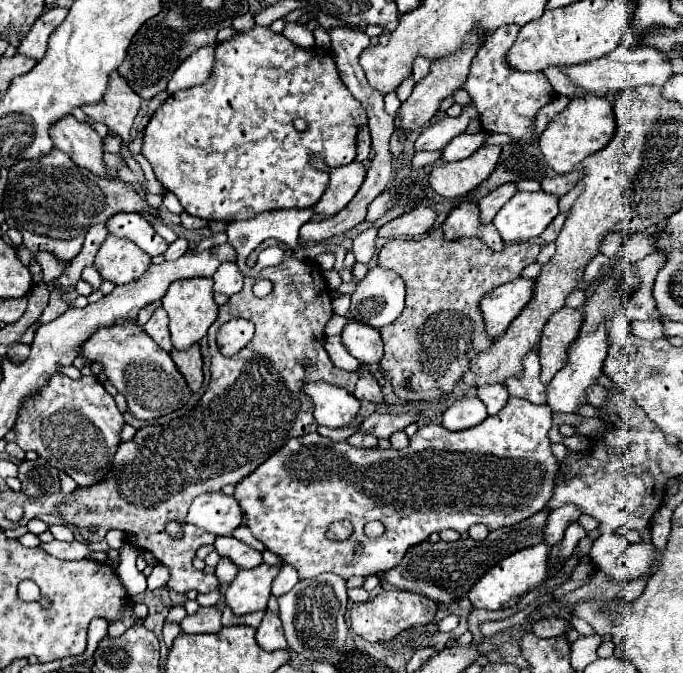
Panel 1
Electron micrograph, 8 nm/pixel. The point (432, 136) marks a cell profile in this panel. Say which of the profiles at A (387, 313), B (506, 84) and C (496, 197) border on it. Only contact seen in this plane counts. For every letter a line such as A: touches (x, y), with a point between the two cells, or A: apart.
A: apart
B: touches (476, 108)
C: apart

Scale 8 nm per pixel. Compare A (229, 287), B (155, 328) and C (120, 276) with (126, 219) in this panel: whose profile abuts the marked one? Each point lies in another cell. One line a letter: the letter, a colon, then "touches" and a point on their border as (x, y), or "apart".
A: apart
B: apart
C: touches (133, 242)

